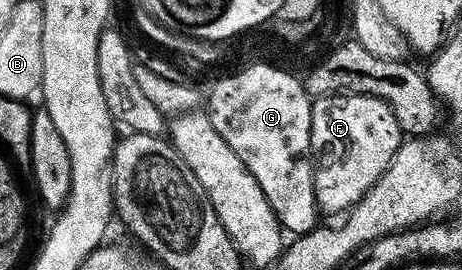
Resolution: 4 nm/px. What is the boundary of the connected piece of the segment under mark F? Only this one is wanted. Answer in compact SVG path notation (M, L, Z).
M324 95L311 105L311 159L314 163L315 199L320 208L343 213L353 200L367 192L382 177L393 161L397 149L405 141L405 132L397 125L393 109L372 95Z

